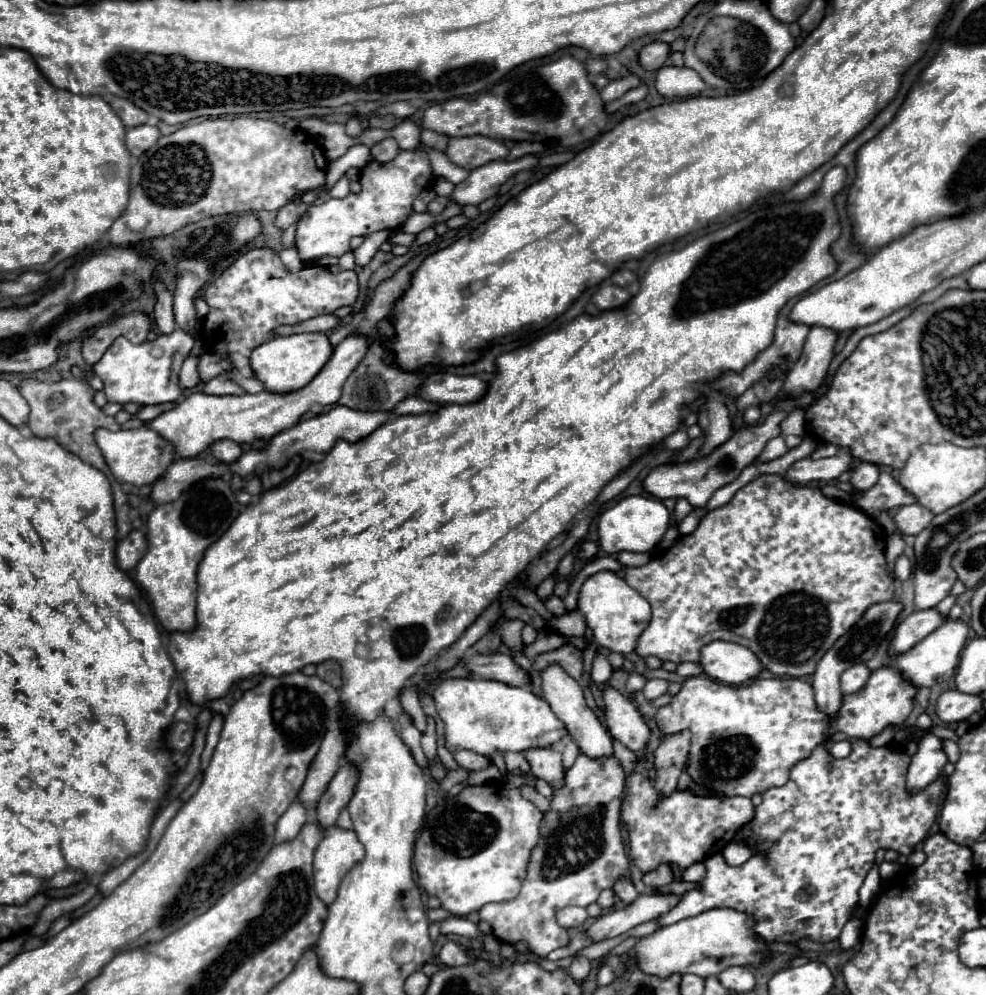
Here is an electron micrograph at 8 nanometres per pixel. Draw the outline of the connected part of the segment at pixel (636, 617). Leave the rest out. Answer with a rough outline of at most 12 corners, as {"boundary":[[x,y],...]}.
{"boundary":[[613,571],[581,585],[593,645],[635,651],[649,603]]}

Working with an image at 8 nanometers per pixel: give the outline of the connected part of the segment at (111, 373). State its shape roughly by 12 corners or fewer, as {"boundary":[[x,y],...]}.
{"boundary":[[195,335],[117,337],[91,367],[111,403],[175,403]]}

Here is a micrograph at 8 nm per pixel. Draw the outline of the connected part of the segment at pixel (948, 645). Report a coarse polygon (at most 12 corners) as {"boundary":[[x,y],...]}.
{"boundary":[[947,619],[897,655],[917,687],[951,679],[965,647],[965,619]]}

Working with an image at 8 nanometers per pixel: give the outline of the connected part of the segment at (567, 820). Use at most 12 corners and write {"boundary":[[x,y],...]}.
{"boundary":[[583,753],[553,789],[521,893],[481,907],[505,943],[569,943],[557,907],[631,879],[625,771]]}

